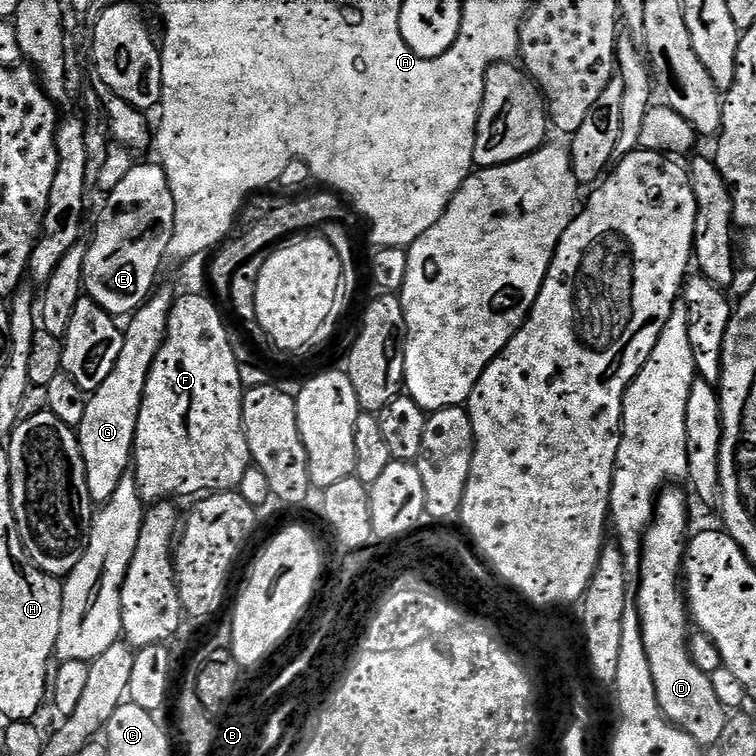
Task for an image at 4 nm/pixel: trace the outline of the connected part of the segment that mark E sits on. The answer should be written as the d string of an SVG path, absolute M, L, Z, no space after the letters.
M136 162L105 200L96 233L87 245L83 291L111 316L128 318L157 287L156 275L174 234L174 194L170 194L170 182L159 163Z

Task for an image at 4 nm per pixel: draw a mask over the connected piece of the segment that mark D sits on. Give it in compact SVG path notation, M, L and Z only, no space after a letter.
M665 487L656 497L656 514L643 538L640 589L636 592L634 607L640 612L642 642L646 646L646 658L650 658L650 674L654 674L654 690L664 716L702 746L719 745L729 713L722 702L718 702L718 694L714 694L711 675L698 670L688 652L690 611L682 583L684 550L690 536L688 500L676 488Z

